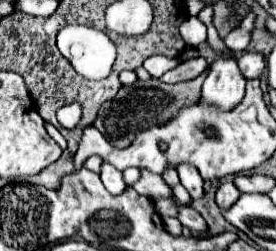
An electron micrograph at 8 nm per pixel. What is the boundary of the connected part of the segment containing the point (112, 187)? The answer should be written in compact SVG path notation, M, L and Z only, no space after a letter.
M102 162L102 170L100 170L100 178L102 178L102 184L106 186L106 190L110 194L122 194L126 190L126 182L124 182L124 176L120 170L116 170L114 166L110 166L108 162Z

